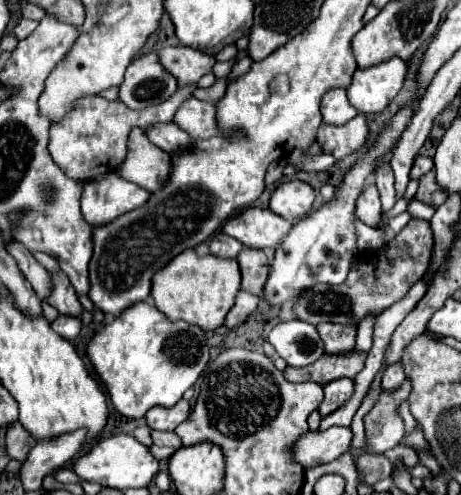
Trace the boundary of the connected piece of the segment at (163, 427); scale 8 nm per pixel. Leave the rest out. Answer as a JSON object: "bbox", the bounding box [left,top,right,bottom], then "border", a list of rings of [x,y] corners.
{"bbox":[146,399,190,431],"border":[[[180,399],[174,407],[156,405],[146,413],[146,423],[150,429],[158,431],[174,431],[186,417],[190,415],[190,403]]]}

